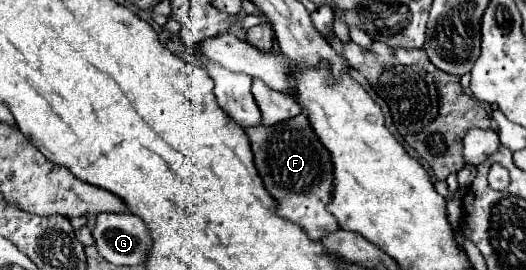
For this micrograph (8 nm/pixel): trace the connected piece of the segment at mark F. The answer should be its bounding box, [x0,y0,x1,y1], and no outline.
[246,113,338,241]

